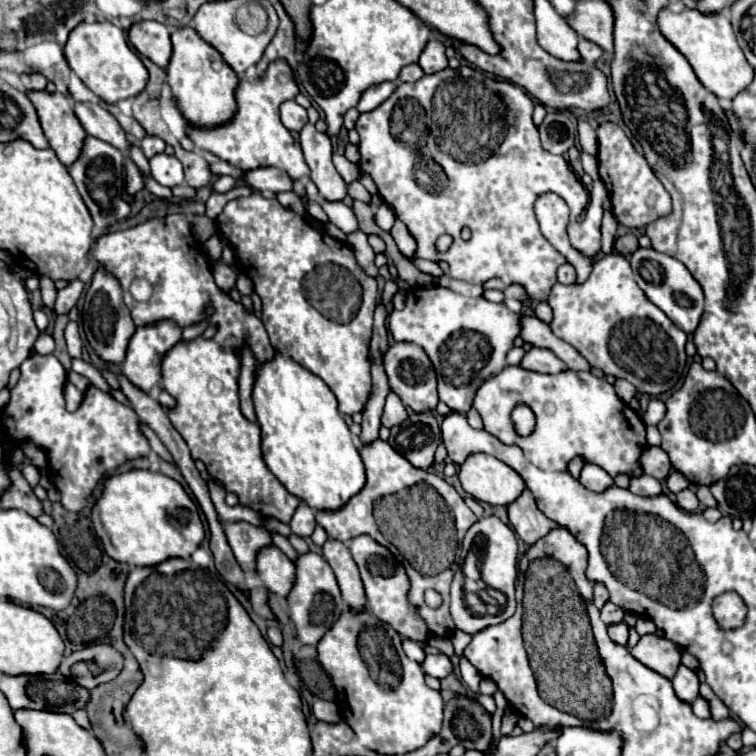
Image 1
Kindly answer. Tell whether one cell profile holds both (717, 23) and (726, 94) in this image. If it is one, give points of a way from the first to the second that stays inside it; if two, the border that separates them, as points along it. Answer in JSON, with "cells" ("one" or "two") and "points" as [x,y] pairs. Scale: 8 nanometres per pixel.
{"cells":"one","points":[[728,56]]}

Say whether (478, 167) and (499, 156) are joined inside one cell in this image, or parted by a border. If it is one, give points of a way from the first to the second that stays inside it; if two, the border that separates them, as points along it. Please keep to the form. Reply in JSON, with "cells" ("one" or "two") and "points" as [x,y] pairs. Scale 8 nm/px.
{"cells":"one","points":[[499,157]]}

